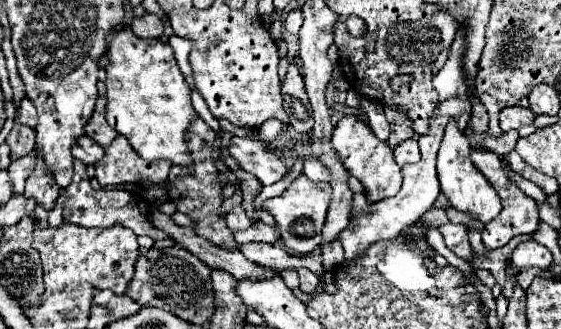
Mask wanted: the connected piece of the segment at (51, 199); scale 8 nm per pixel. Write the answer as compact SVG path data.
M34 154L34 156L36 156L36 168L34 168L34 174L26 180L24 196L34 198L46 210L52 210L56 204L56 198L60 196L60 188L54 182L54 178L50 178L50 174L46 174L46 166L42 166L42 158L38 158L38 154Z

